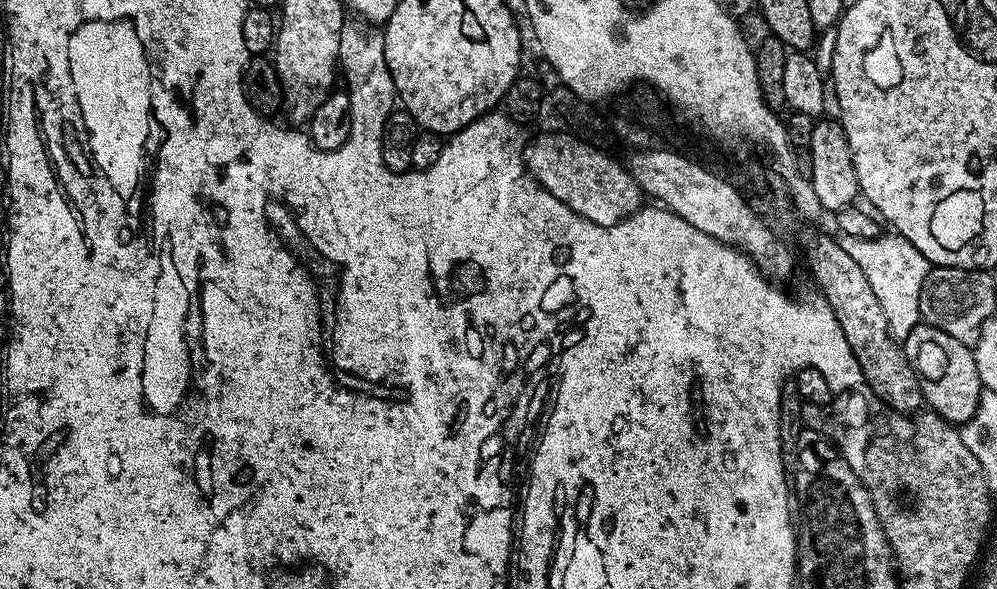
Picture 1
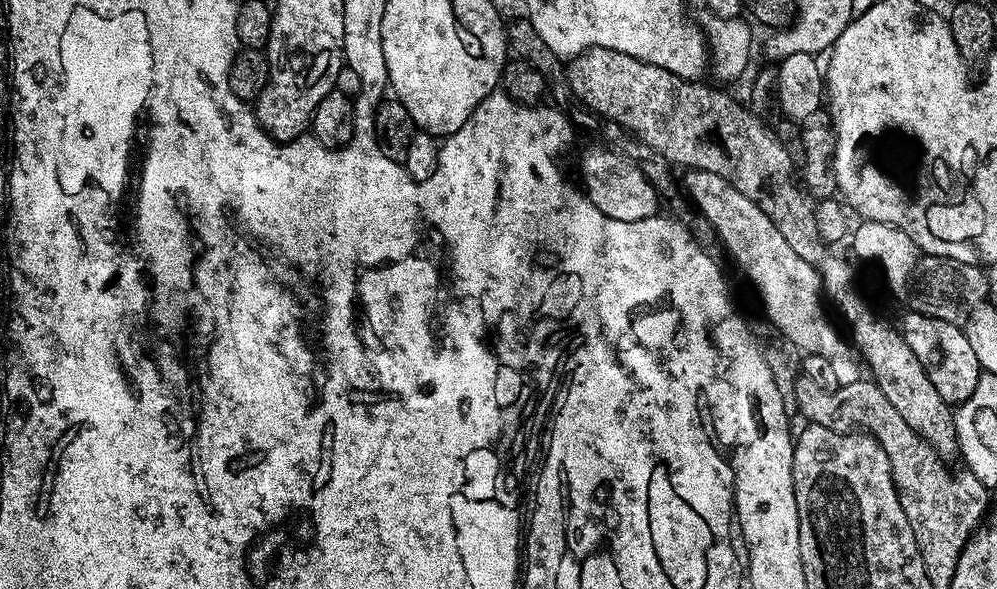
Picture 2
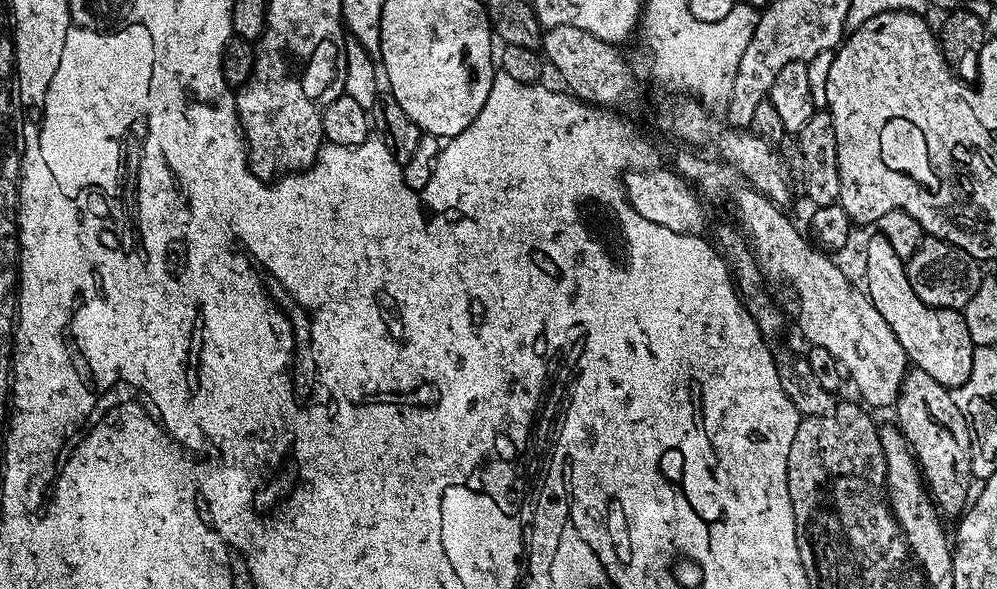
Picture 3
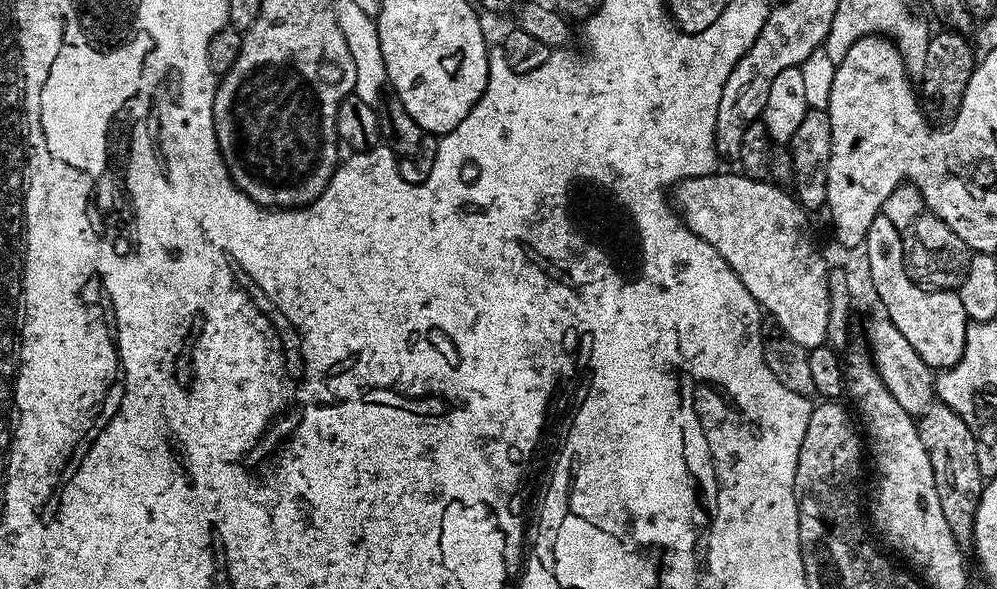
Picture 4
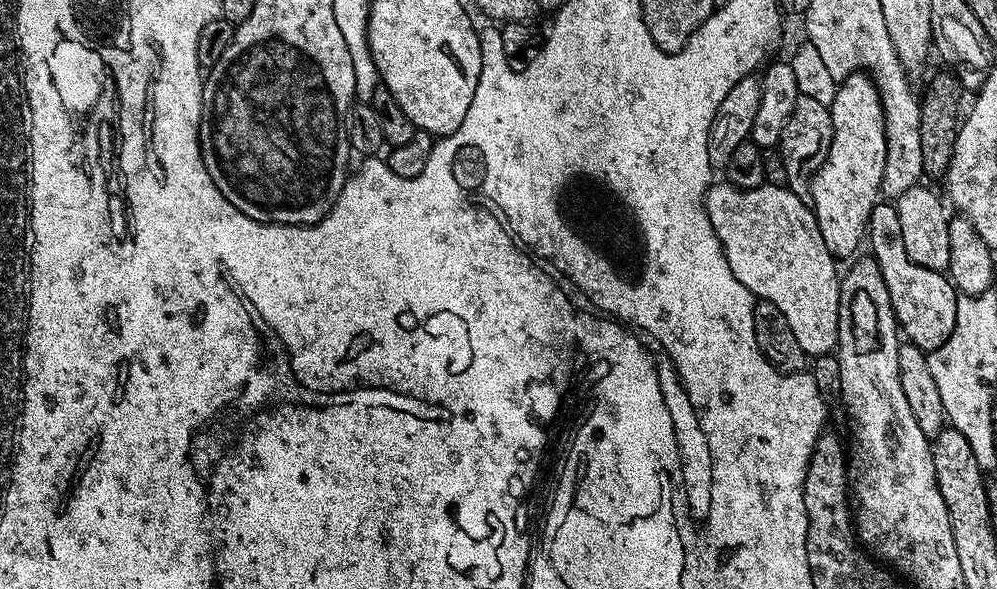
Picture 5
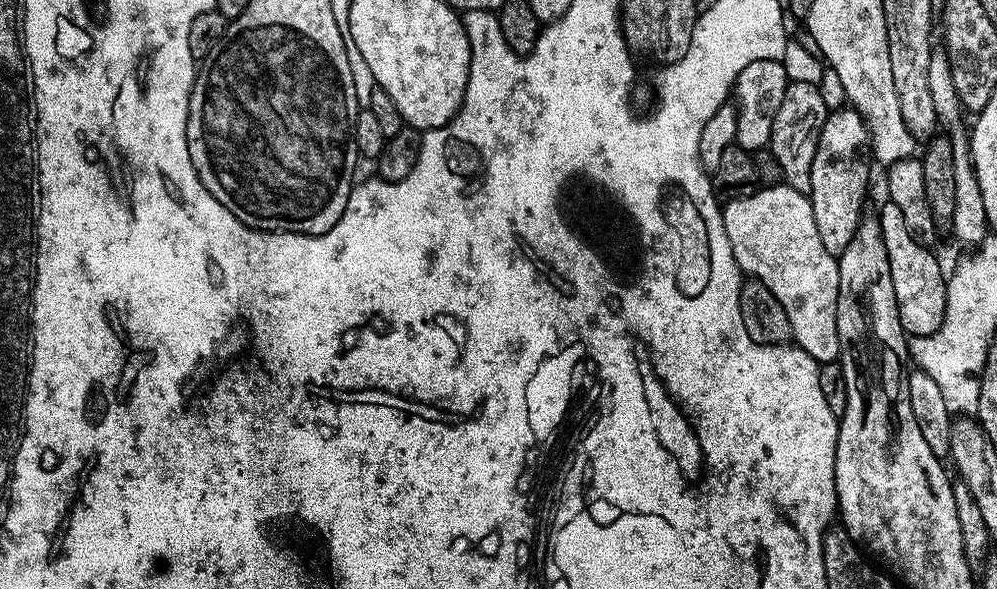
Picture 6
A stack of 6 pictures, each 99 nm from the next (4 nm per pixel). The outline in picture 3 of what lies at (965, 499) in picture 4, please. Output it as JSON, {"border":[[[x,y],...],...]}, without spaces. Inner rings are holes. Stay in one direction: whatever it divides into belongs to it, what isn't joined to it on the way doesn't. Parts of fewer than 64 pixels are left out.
{"border":[[[909,369],[894,405],[895,412],[897,427],[916,457],[933,503],[946,518],[957,519],[964,514],[972,496],[974,443],[973,434],[956,407],[951,391],[935,382],[925,371]]]}

